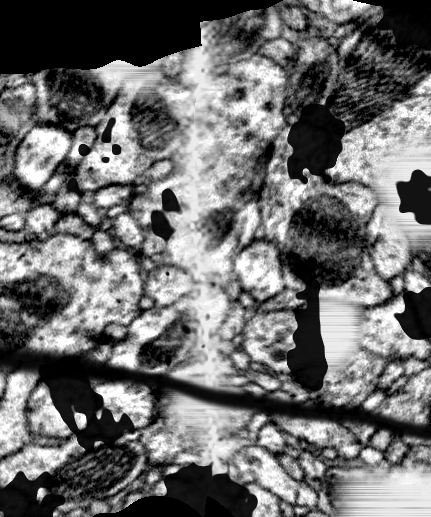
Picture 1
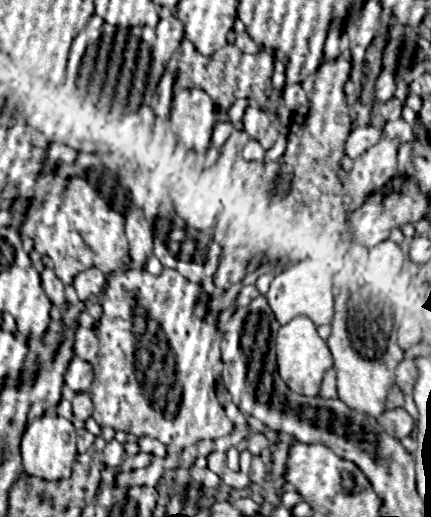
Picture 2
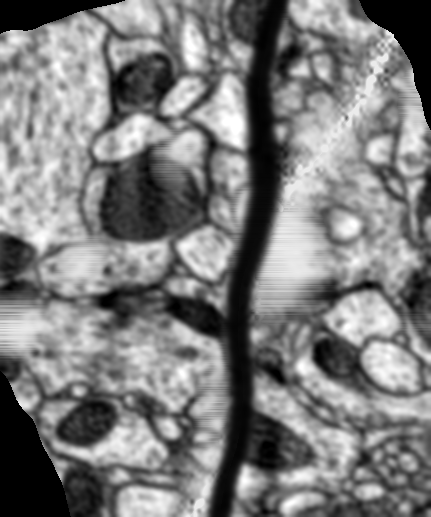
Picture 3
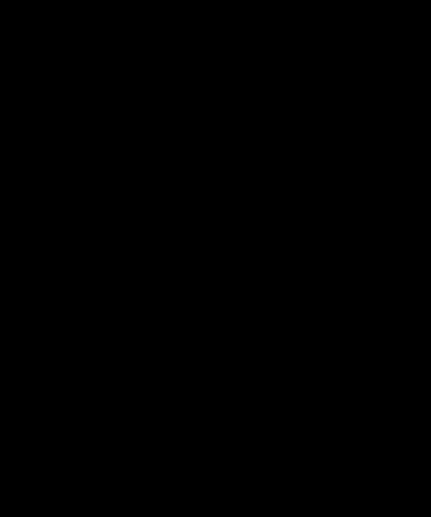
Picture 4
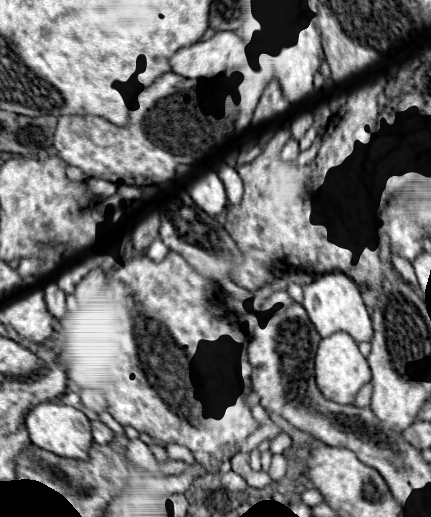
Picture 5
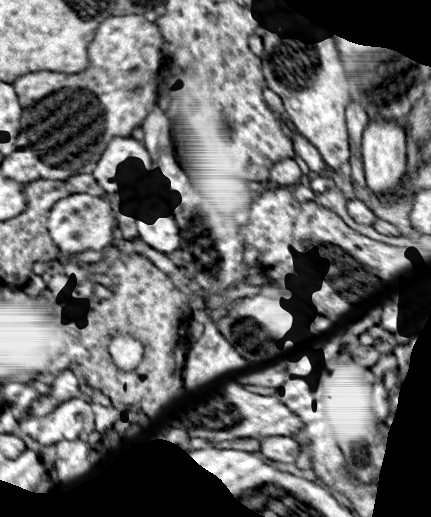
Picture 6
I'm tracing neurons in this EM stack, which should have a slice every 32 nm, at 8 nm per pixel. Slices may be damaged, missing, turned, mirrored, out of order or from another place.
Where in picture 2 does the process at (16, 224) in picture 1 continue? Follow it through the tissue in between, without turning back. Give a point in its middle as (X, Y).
(82, 408)

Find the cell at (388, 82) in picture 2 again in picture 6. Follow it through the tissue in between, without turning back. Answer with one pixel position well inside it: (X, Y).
(19, 395)

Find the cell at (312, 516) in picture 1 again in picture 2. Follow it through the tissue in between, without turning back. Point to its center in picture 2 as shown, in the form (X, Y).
(423, 85)

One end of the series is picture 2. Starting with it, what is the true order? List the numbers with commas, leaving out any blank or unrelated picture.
2, 5, 3, 6, 1

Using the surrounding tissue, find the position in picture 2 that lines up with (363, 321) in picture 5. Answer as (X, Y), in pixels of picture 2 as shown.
(325, 304)

